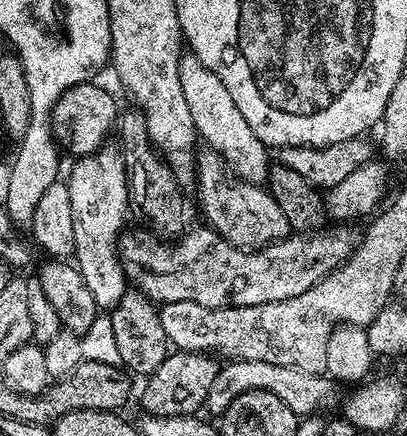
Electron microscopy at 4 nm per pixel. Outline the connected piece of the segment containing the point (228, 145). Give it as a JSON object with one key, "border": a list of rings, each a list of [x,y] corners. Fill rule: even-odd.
{"border":[[[186,53],[180,61],[180,85],[184,88],[184,98],[188,100],[188,109],[192,112],[194,128],[204,141],[206,139],[205,144],[223,156],[227,166],[233,169],[239,179],[265,184],[270,177],[271,152],[260,141],[260,137],[252,133],[252,125],[244,121],[224,81],[220,81],[220,77],[216,77],[216,73],[205,67],[194,54]]]}

